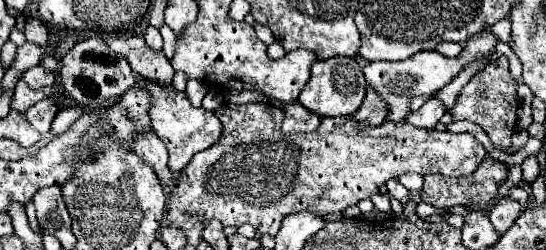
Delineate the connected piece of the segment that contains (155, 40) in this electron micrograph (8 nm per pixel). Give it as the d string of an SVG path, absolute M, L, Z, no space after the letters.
M153 26L147 28L147 32L145 32L145 42L147 42L147 46L149 46L151 50L155 50L155 52L161 52L161 50L163 50L163 38L161 38L159 30L153 28Z

